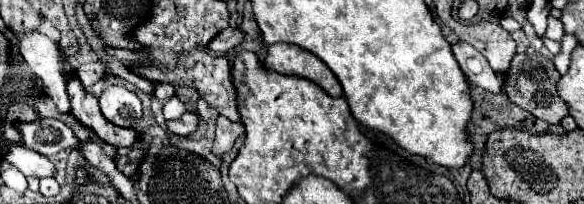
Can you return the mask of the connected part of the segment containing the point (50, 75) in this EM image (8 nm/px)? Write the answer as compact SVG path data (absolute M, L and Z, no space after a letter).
M20 33L20 55L30 69L42 79L44 91L54 99L62 113L70 113L70 97L66 93L66 75L62 73L60 45L42 33Z

